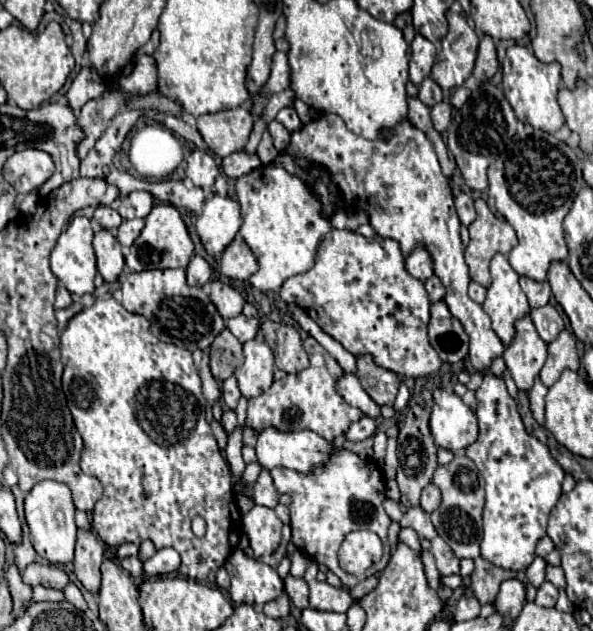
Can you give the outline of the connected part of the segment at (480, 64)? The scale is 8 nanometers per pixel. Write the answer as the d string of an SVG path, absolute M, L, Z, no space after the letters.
M484 35L480 39L480 47L478 47L478 59L476 59L476 67L474 67L474 77L476 79L490 79L494 73L498 71L498 57L496 57L496 45L492 41L492 37Z

